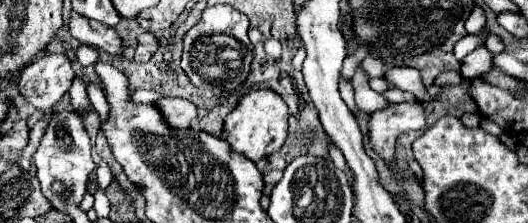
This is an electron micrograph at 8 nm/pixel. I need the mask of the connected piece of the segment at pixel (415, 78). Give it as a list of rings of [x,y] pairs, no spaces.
[[[395,66],[395,68],[387,70],[385,78],[389,82],[393,82],[399,90],[405,90],[405,92],[415,94],[417,100],[433,100],[431,96],[427,96],[425,86],[421,82],[421,76],[419,76],[419,70],[417,68],[411,68],[411,66]]]

